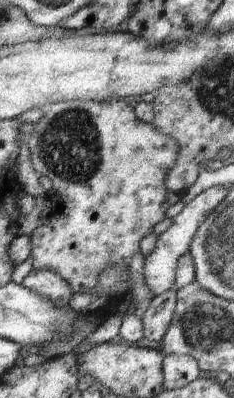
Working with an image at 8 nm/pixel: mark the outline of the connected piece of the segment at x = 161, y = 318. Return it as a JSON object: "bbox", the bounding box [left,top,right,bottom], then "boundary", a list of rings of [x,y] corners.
{"bbox":[143,289,176,341],"boundary":[[[172,289],[153,296],[144,313],[143,334],[150,341],[160,341],[174,317],[176,292]]]}

